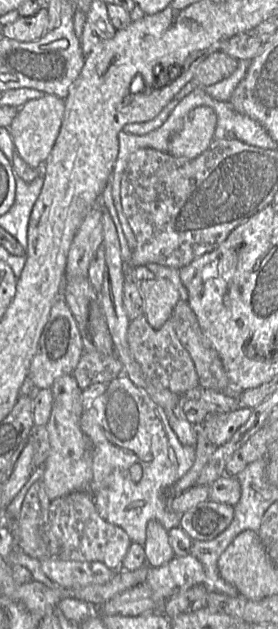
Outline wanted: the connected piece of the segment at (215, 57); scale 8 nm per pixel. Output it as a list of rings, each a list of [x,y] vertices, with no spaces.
[[[223,51],[213,52],[204,58],[196,67],[190,82],[197,87],[206,87],[230,76],[238,66],[238,60]]]

